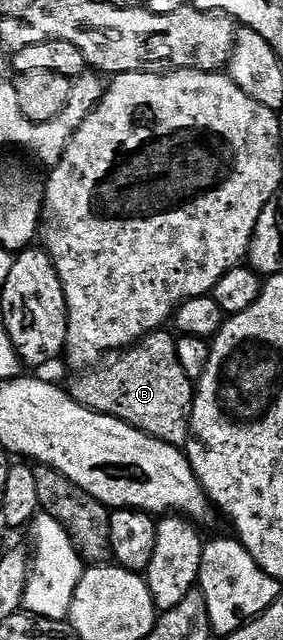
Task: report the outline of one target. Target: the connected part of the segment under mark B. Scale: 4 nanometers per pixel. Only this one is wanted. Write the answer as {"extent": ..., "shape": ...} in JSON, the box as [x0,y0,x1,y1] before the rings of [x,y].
{"extent":[71,331,195,446],"shape":[[[158,331],[144,338],[136,347],[122,352],[117,359],[114,365],[106,364],[90,372],[88,376],[78,376],[81,378],[71,386],[73,398],[80,405],[87,405],[97,413],[106,413],[126,421],[128,425],[134,425],[136,429],[141,429],[155,439],[166,441],[169,445],[184,446],[191,437],[195,383],[189,378],[187,371],[183,371],[183,363],[179,363],[176,340],[172,336],[169,338],[165,331]]]}

